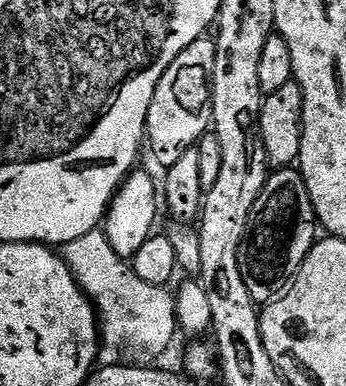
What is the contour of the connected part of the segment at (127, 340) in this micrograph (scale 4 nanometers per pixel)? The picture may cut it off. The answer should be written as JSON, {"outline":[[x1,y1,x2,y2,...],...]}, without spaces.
{"outline":[[97,228,86,232,86,236,78,236,78,240,70,240,62,247,62,257,76,278,78,285,93,306,96,307,98,325,100,327,100,366,118,366,121,364,152,364,172,346,178,335,176,319,176,294,168,286,146,284,130,269,129,259,118,256,110,245,110,240,103,229]]}

